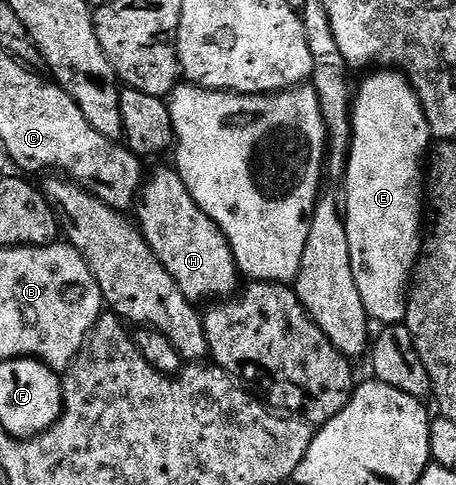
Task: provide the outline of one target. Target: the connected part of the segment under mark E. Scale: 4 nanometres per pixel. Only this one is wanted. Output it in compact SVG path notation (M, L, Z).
M377 69L366 75L369 76L351 99L353 143L343 176L343 214L347 245L351 245L351 273L355 273L359 297L363 297L363 305L374 324L404 324L407 292L423 242L423 164L431 147L429 122L406 76L392 69Z

